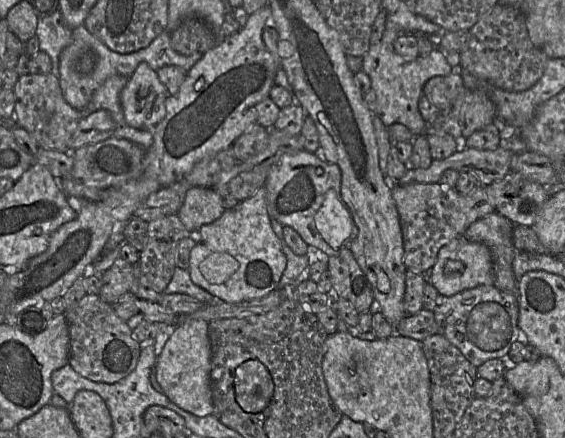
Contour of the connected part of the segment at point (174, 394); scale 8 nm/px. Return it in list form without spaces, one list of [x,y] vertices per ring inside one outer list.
[[[185,320],[180,324],[175,324],[175,330],[165,343],[154,366],[156,379],[162,392],[171,402],[198,417],[205,417],[213,412],[208,323],[204,320]]]

